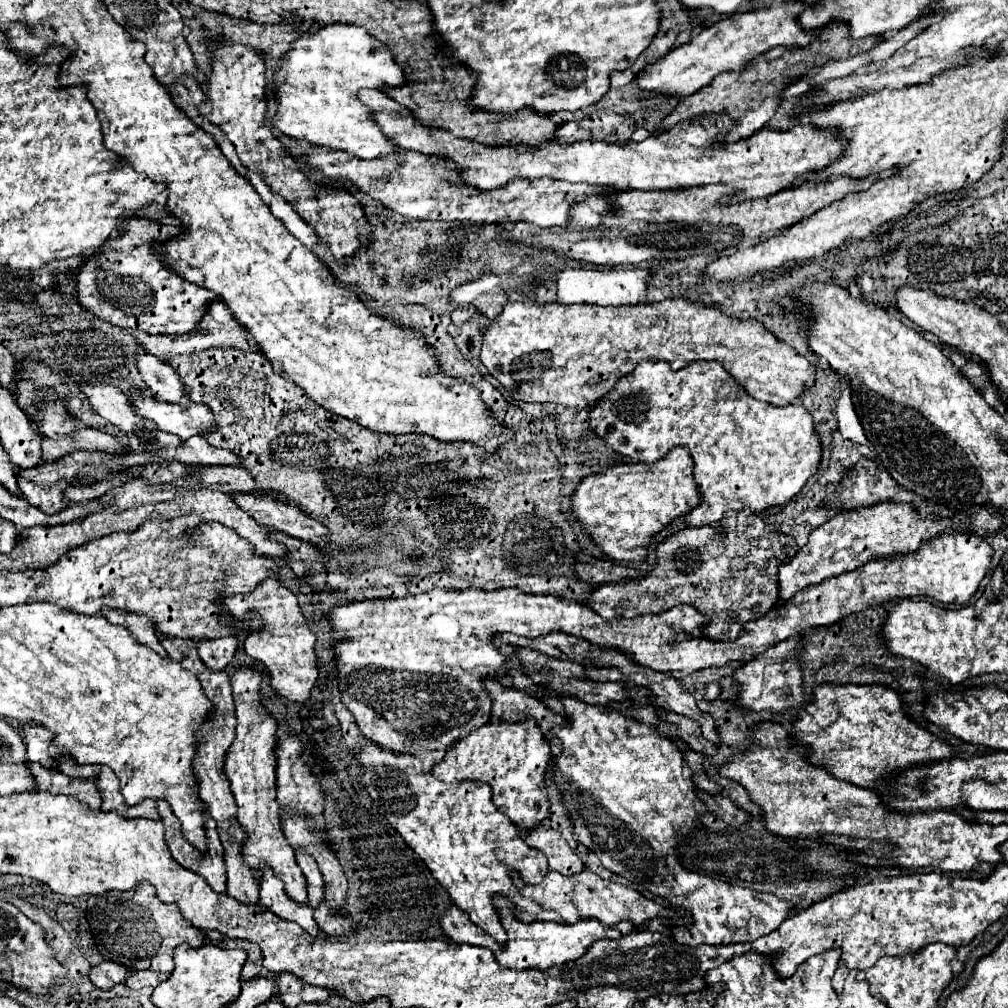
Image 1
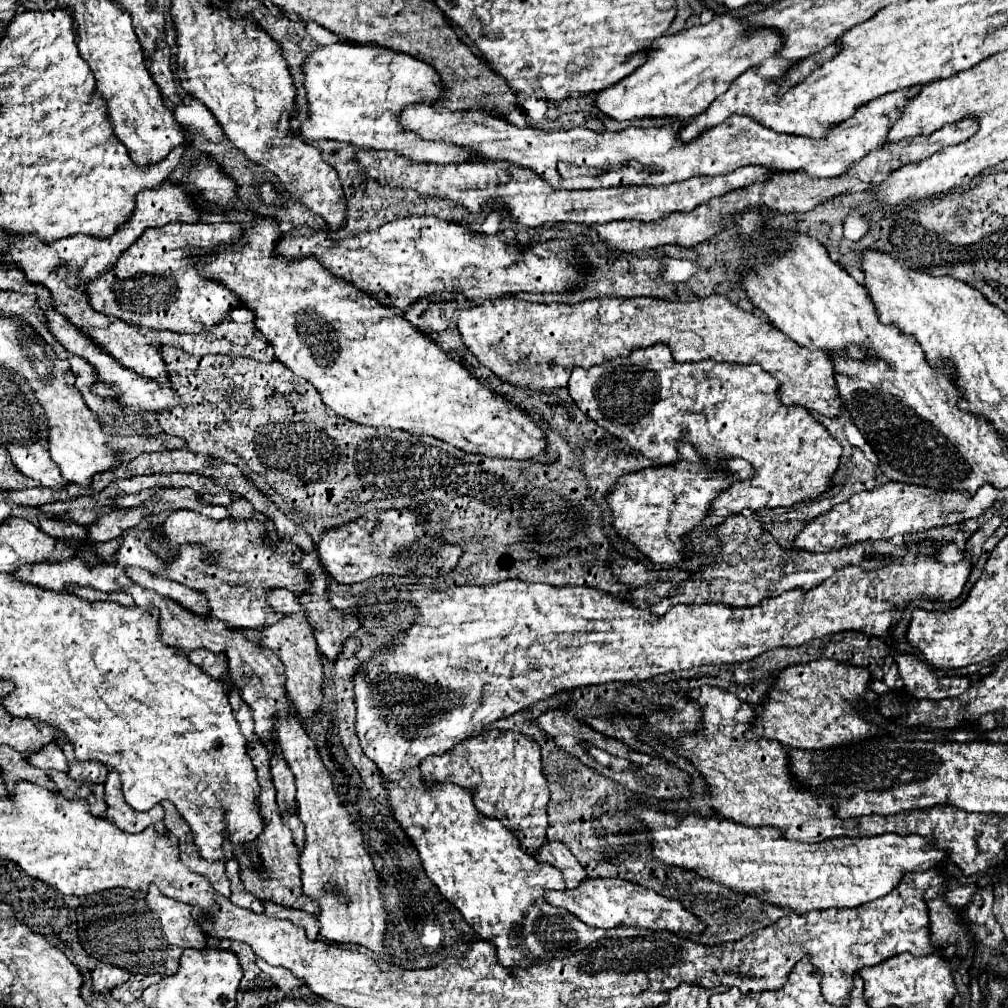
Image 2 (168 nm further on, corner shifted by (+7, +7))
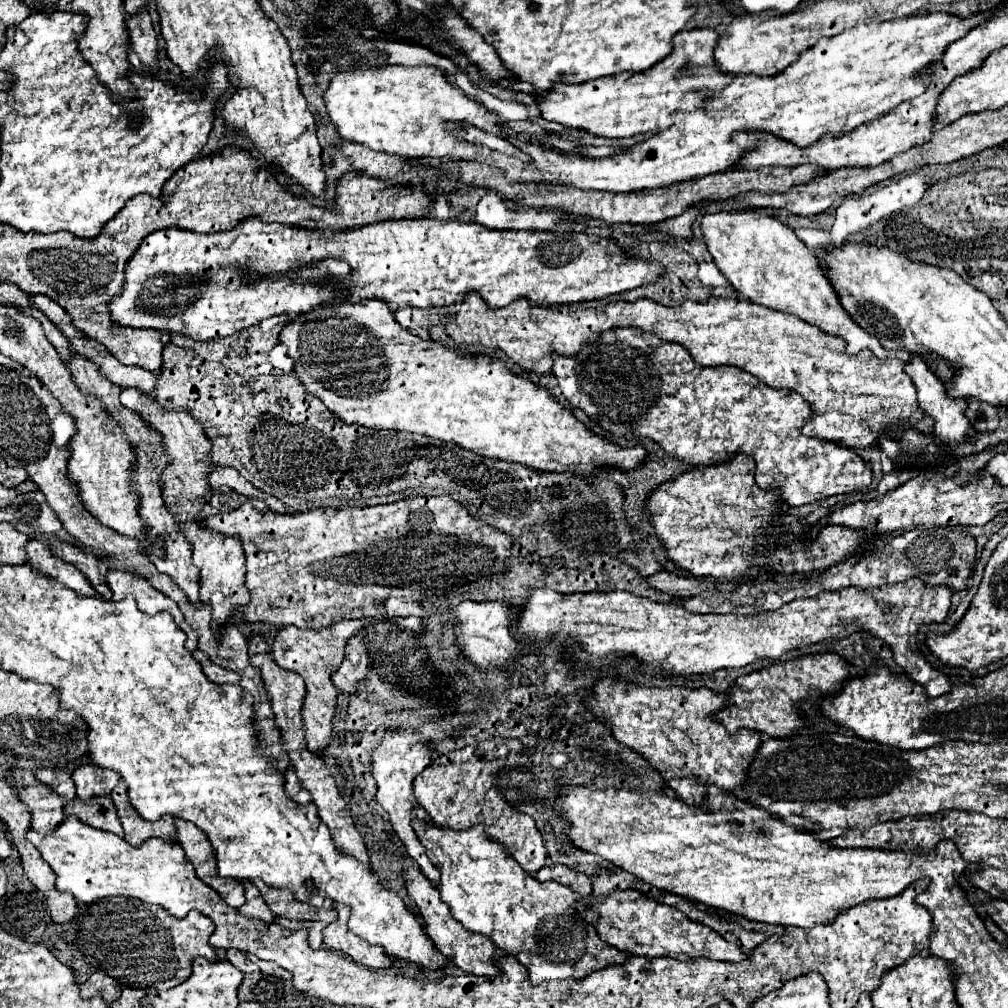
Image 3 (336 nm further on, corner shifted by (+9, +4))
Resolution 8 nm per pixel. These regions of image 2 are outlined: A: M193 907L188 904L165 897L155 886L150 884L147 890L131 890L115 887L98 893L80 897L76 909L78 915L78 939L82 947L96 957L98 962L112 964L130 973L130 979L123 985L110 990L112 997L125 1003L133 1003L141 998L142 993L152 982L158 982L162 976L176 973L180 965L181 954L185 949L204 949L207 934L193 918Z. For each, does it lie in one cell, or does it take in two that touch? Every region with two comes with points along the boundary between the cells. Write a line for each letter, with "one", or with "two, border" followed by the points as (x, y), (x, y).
A: two, border (131, 974), (161, 973), (163, 975)

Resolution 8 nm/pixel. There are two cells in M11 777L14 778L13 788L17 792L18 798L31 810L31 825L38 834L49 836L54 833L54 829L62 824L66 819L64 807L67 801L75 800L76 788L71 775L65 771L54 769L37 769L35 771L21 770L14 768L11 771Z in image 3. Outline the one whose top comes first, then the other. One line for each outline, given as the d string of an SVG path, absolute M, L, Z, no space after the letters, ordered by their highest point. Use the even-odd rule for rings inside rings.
M14 768L11 777L18 798L31 810L32 828L42 836L54 833L54 829L67 818L64 813L66 799L42 784L34 777L33 771Z
M37 769L33 771L33 774L34 777L42 781L42 784L46 784L52 792L56 792L66 801L77 799L74 780L67 772L54 769Z

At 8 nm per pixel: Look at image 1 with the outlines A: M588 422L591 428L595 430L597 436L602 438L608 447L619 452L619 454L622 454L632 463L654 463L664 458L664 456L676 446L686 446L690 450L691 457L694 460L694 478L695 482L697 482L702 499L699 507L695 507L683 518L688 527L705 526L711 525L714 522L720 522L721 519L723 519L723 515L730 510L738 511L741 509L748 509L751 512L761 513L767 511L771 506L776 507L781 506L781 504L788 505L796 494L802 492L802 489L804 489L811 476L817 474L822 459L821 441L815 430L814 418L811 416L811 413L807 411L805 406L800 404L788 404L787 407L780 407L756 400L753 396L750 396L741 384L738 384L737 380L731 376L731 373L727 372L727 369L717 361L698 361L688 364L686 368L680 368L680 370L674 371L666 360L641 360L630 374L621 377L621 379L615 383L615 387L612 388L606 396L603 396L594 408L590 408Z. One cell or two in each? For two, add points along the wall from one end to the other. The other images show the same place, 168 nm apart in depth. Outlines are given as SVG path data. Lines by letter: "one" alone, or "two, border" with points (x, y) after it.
A: one

